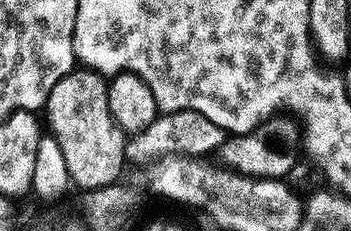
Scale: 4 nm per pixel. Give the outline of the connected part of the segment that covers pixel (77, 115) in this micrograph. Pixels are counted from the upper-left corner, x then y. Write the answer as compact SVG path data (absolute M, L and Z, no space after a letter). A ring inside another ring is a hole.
M74 69L54 89L50 89L46 112L50 134L58 141L62 157L66 160L69 180L84 187L85 192L110 187L124 165L126 133L116 124L110 113L108 79L99 71Z

